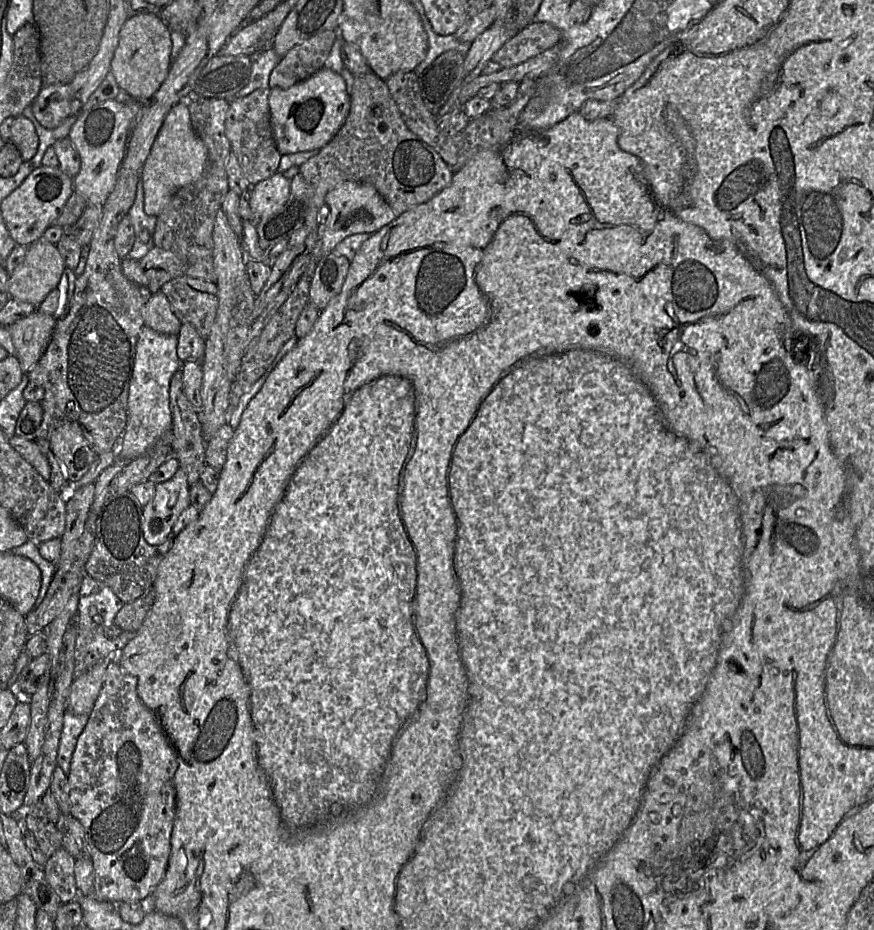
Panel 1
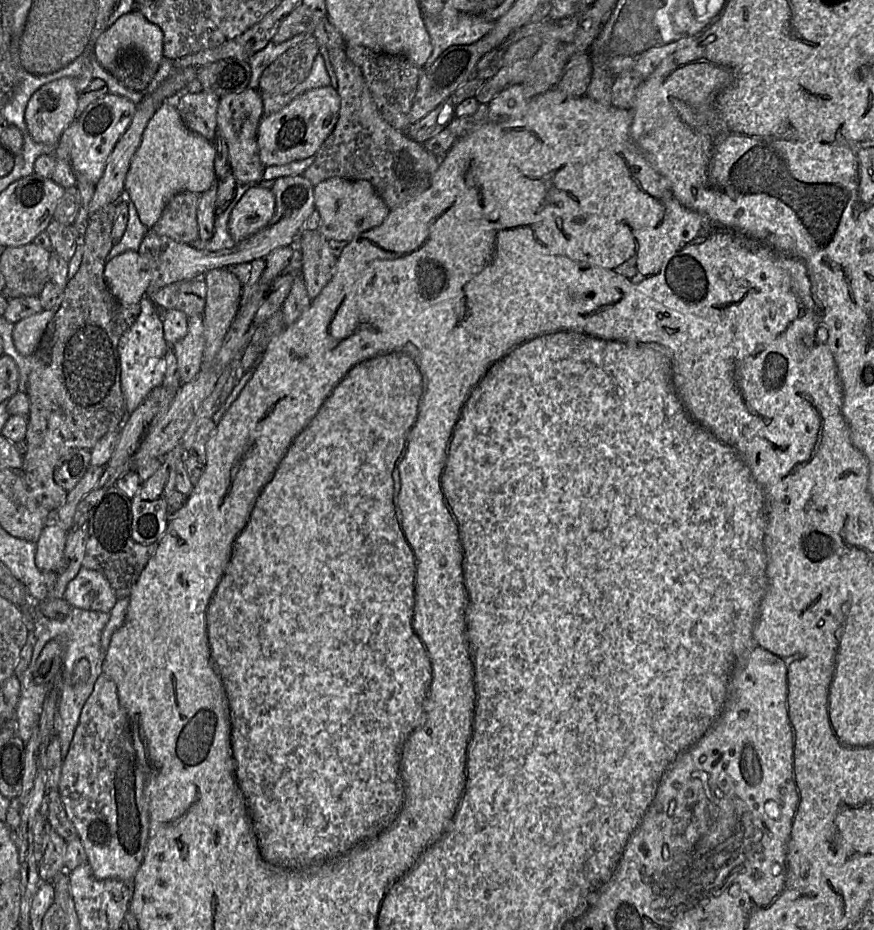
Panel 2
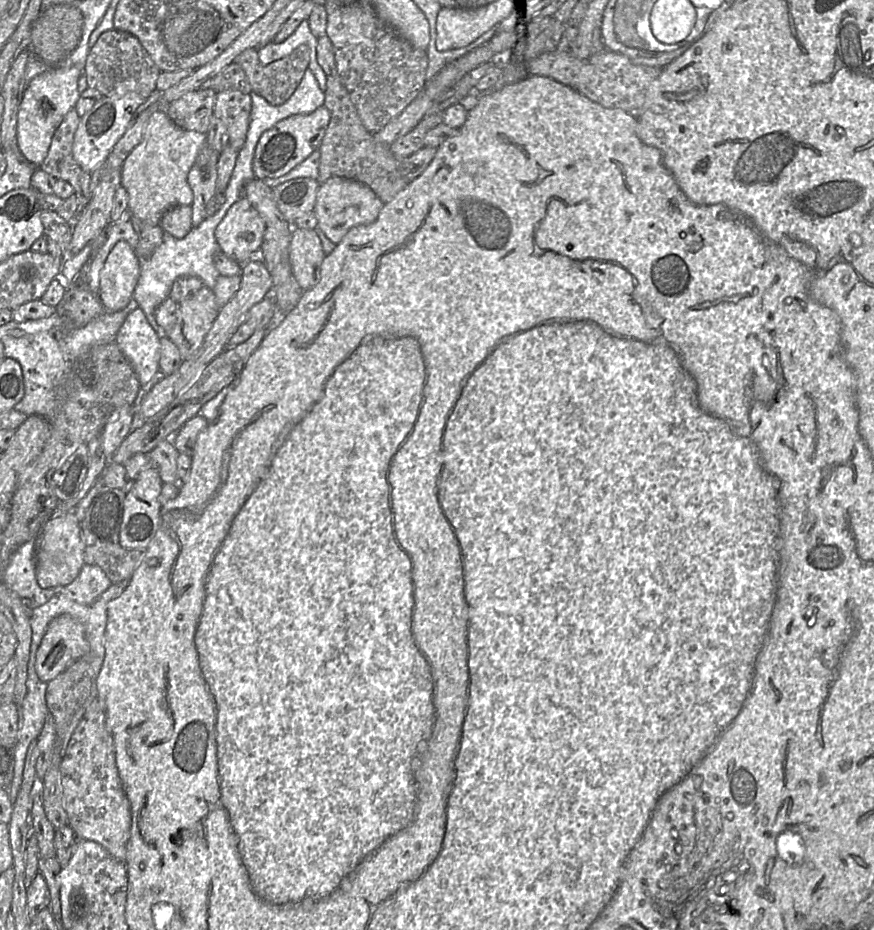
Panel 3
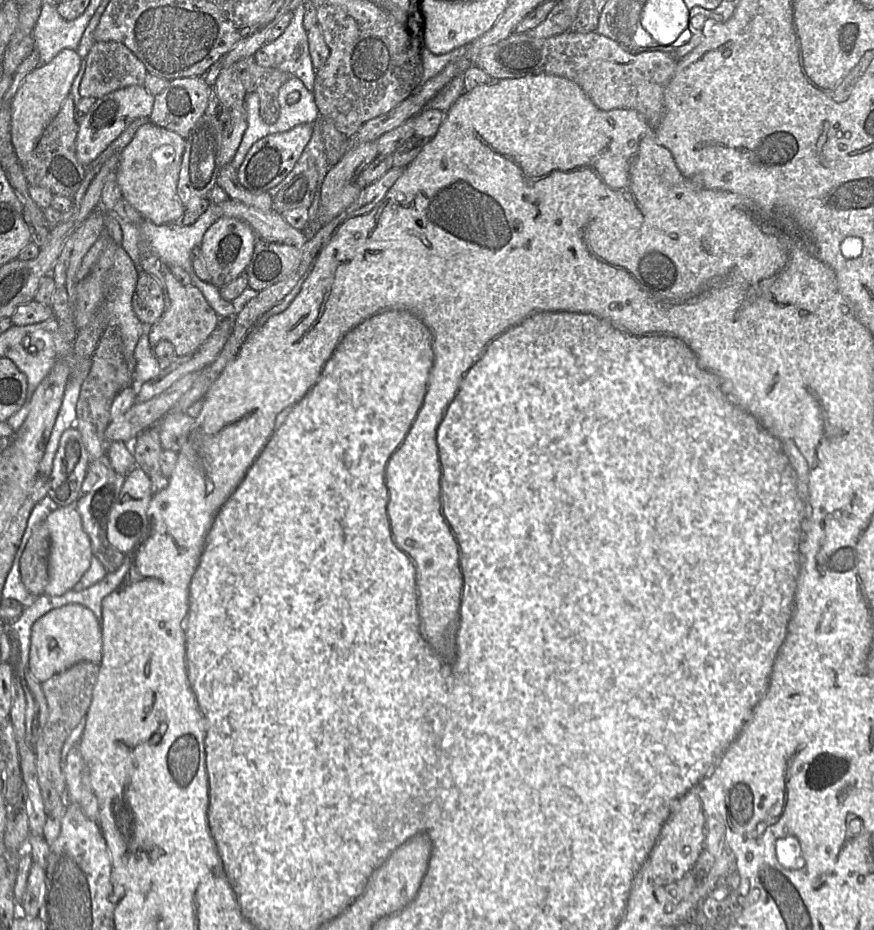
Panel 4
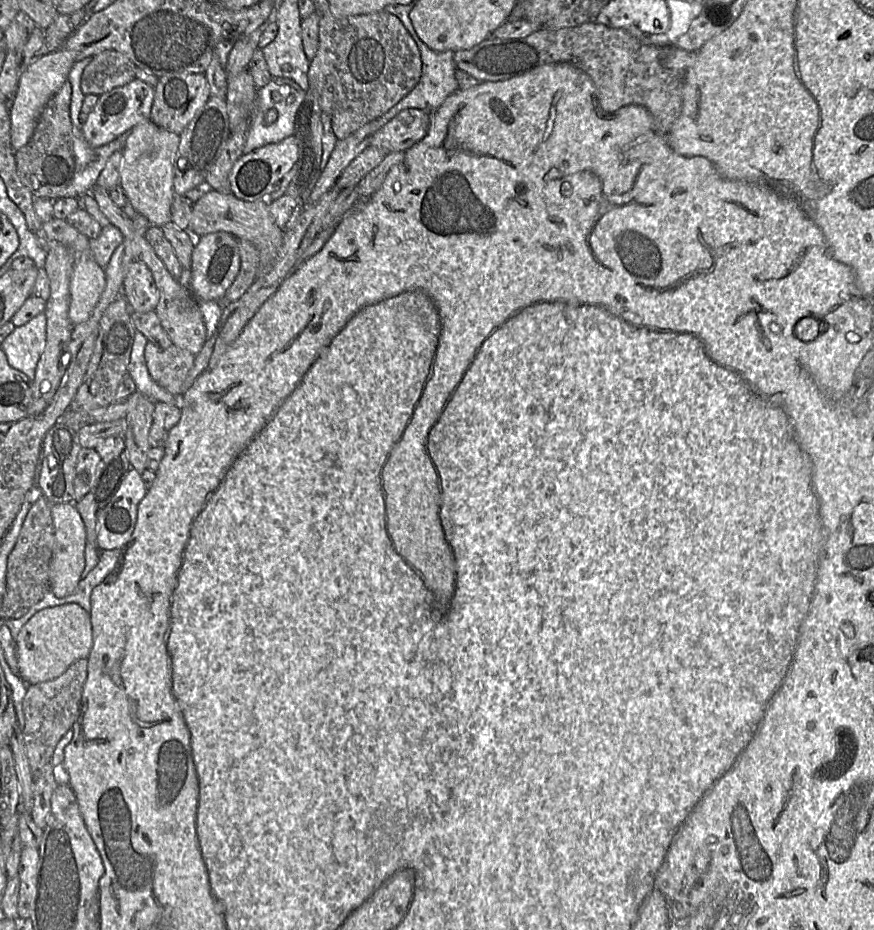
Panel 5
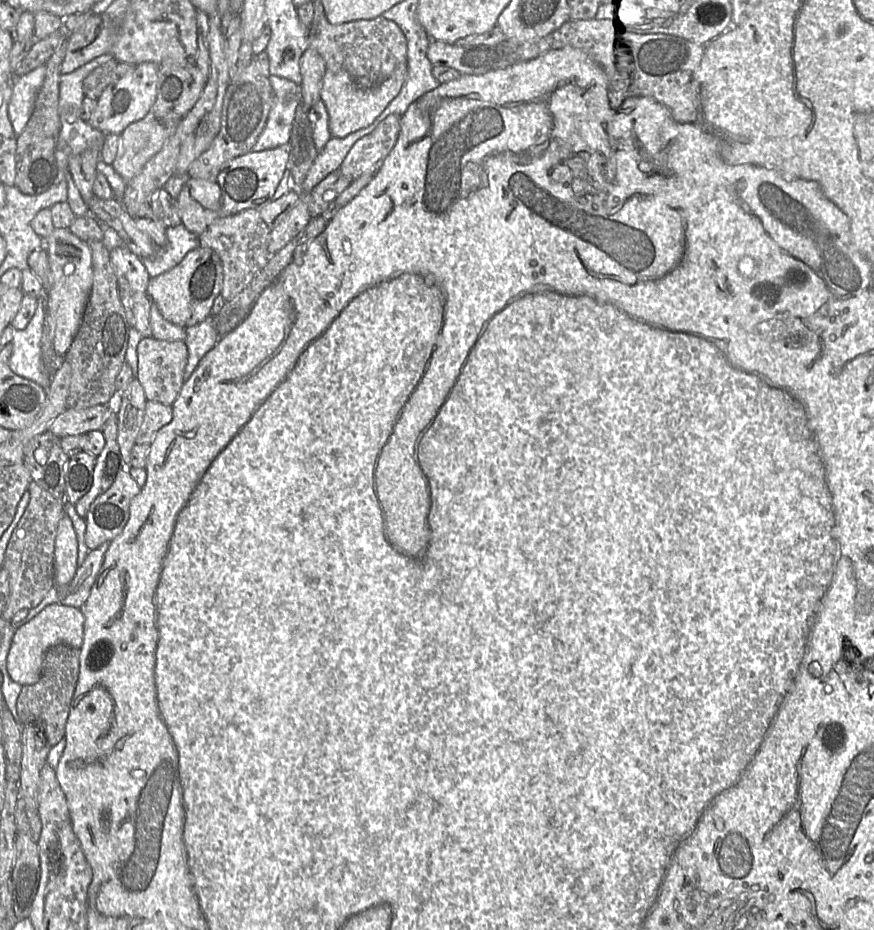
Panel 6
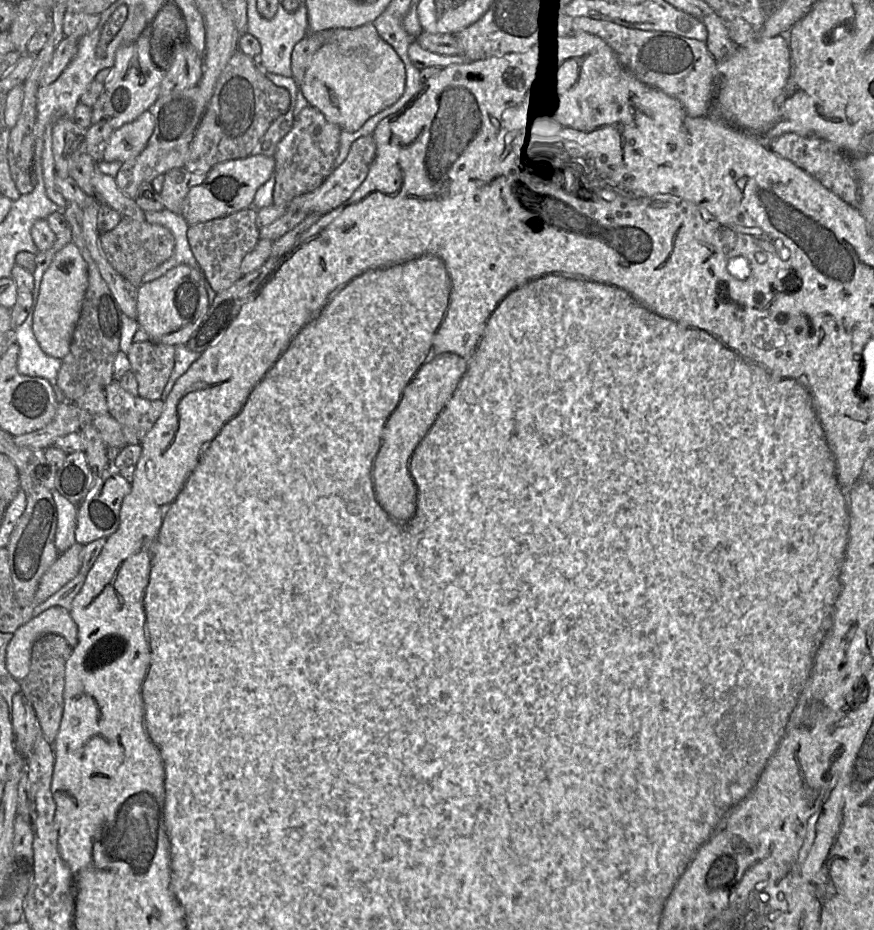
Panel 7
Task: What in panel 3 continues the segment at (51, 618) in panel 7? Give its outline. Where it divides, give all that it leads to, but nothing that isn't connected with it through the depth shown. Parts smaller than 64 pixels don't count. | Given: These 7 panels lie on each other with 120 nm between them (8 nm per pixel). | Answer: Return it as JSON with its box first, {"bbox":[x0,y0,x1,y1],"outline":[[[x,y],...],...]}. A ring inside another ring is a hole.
{"bbox":[35,614,90,682],"outline":[[[69,614],[55,617],[48,625],[36,653],[35,671],[43,682],[49,682],[63,672],[72,663],[86,656],[90,651],[85,637],[84,624]]]}

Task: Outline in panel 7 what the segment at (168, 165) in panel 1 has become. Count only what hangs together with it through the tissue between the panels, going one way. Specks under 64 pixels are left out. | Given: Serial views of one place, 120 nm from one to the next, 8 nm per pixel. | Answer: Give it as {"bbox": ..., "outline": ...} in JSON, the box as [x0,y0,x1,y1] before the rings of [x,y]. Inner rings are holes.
{"bbox":[104,110,155,162],"outline":[[[151,110],[115,129],[104,152],[105,161],[125,162],[138,156],[146,147],[155,126]]]}

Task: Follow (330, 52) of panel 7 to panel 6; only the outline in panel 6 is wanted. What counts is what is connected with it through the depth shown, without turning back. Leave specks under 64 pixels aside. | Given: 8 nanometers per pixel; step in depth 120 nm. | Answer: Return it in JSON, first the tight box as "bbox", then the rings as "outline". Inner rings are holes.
{"bbox":[320,63,408,138],"outline":[[[400,63],[392,75],[372,88],[357,85],[347,72],[326,70],[323,76],[320,100],[324,102],[332,137],[344,138],[351,133],[370,126],[387,106],[399,95],[408,78],[406,63]]]}

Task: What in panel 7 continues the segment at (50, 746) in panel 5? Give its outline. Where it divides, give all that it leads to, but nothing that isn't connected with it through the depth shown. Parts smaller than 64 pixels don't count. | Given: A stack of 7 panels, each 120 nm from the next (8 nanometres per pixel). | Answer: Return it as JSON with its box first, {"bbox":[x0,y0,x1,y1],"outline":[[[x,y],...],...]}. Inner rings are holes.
{"bbox":[20,634,72,743],"outline":[[[47,634],[38,639],[32,647],[28,675],[20,682],[21,692],[32,705],[39,720],[42,734],[49,743],[57,737],[64,706],[66,663],[72,653],[68,641],[58,634]]]}

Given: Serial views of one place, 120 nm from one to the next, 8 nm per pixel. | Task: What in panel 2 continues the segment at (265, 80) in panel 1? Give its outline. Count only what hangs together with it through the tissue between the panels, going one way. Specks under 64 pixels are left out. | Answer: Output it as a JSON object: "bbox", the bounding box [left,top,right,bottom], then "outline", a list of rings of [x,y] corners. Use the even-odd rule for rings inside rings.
{"bbox":[247,33,310,89],"outline":[[[310,33],[298,34],[280,44],[270,41],[262,50],[252,55],[249,59],[251,78],[247,88],[258,89],[259,80],[263,71],[282,53],[292,46],[304,41]]]}

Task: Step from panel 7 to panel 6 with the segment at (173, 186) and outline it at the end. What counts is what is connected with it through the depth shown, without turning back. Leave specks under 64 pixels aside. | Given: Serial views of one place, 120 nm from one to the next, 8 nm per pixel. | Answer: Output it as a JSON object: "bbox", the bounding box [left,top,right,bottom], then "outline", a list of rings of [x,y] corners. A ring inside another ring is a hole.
{"bbox":[175,178,221,236],"outline":[[[189,178],[175,198],[183,225],[199,236],[221,213],[221,190],[215,181]]]}

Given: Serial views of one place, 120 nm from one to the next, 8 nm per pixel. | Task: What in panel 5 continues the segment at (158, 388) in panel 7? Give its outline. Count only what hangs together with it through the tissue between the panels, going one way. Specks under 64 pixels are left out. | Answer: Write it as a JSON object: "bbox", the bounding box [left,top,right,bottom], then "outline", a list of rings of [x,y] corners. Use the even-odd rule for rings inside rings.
{"bbox":[144,341,195,395],"outline":[[[149,341],[144,355],[152,379],[170,394],[181,395],[182,385],[194,365],[195,355],[175,345],[162,349]]]}

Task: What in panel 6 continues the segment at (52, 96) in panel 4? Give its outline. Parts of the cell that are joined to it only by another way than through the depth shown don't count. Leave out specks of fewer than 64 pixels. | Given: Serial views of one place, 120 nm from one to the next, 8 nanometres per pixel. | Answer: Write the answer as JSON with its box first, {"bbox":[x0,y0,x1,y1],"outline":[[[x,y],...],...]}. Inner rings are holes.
{"bbox":[8,65,46,137],"outline":[[[41,65],[29,73],[15,78],[8,104],[8,118],[18,137],[25,128],[34,109],[35,100],[46,75],[46,66]]]}

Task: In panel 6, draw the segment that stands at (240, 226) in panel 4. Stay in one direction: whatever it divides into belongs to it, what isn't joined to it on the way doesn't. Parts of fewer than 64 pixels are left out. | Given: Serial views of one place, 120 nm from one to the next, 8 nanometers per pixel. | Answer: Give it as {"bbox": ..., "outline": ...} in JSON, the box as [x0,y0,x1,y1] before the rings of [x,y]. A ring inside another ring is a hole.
{"bbox":[146,246,224,328],"outline":[[[199,246],[190,251],[175,267],[151,278],[146,293],[167,321],[188,328],[201,323],[212,314],[214,301],[221,294],[223,279],[224,267],[221,258],[212,249]]]}

